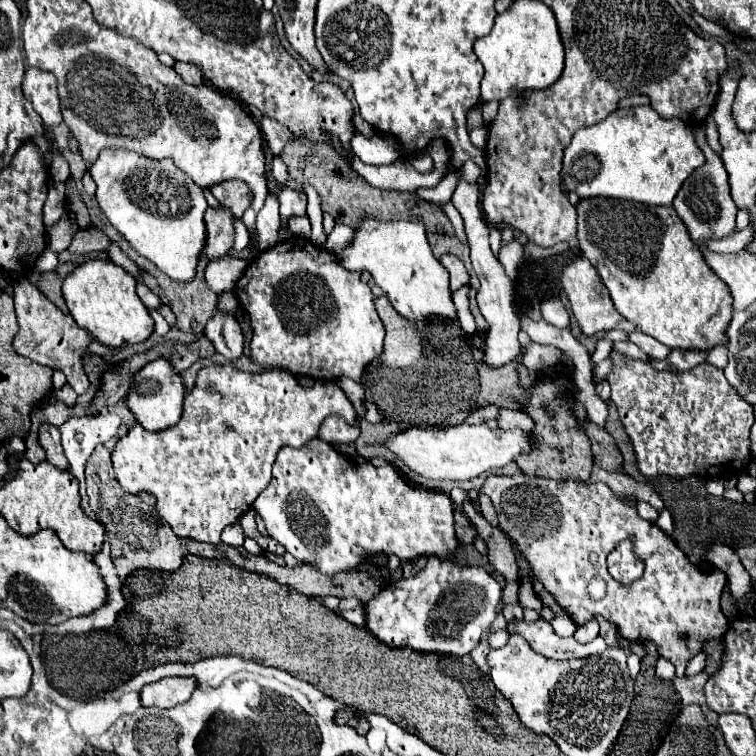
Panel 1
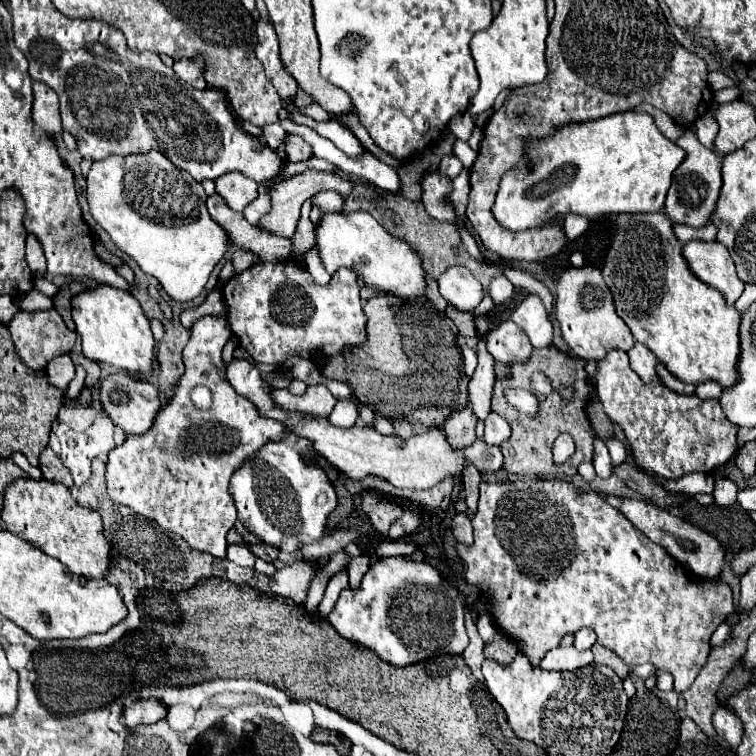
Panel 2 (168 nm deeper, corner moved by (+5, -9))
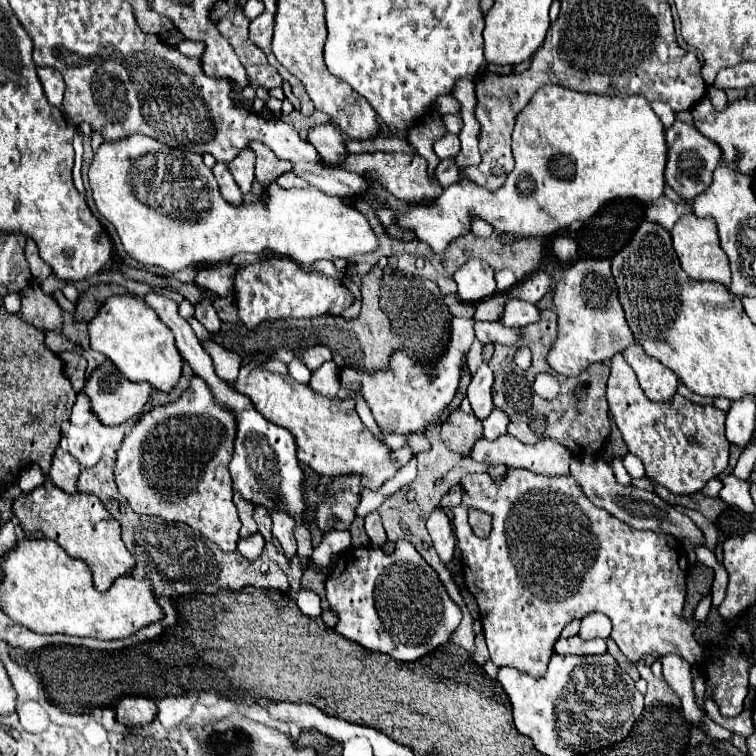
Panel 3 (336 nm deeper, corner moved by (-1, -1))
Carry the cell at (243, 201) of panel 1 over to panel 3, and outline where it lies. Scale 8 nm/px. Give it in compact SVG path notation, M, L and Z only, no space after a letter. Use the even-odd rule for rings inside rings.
M245 147L231 163L229 163L229 169L239 185L239 189L243 191L243 195L247 195L251 191L251 181L255 177L255 153Z

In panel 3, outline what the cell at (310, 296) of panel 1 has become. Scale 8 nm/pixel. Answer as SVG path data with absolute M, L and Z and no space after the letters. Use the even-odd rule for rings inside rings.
M267 257L237 271L235 301L239 319L253 329L267 319L311 319L317 315L343 313L345 307L353 303L353 295L333 277L325 277L319 271L303 271L297 263L283 257Z

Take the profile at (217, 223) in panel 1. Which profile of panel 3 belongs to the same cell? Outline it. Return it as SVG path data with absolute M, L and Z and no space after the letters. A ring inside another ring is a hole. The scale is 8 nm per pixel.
M217 161L215 167L213 167L213 175L215 175L217 183L219 183L221 195L227 197L227 201L231 201L233 205L239 205L243 201L243 193L239 191L239 187L237 187L237 183L235 183L229 167L227 167L227 163Z

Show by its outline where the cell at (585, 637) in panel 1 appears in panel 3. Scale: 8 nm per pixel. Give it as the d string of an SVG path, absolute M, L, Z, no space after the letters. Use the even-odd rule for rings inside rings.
M589 613L581 619L579 637L583 639L609 639L611 635L611 621L603 613Z

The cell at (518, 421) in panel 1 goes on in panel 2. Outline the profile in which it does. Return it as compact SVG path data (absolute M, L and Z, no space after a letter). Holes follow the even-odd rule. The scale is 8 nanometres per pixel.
M495 411L489 413L489 417L485 419L485 435L483 439L489 443L489 445L501 445L503 441L507 441L511 437L511 429L509 429L509 423L497 415Z

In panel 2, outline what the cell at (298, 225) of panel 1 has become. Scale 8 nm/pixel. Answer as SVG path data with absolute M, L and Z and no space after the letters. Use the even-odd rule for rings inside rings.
M303 171L299 175L293 175L291 179L275 185L271 189L271 199L273 199L273 209L261 219L259 227L261 229L269 229L271 233L277 233L281 237L291 237L295 233L295 227L297 227L297 219L299 219L299 209L301 205L315 197L315 193L319 191L337 191L339 195L349 195L351 191L351 183L337 177L335 173L321 173L321 171Z

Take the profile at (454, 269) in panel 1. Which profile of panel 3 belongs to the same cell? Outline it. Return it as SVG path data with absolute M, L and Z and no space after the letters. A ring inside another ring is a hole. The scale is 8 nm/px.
M471 259L465 265L461 265L453 279L459 285L459 299L467 303L477 303L485 297L491 297L497 291L495 285L495 271L487 261L481 259Z

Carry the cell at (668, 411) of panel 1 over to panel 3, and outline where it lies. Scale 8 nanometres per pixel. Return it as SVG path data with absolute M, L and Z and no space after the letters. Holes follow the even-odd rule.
M619 353L611 359L607 399L609 399L609 411L613 415L613 421L615 421L617 429L621 431L629 453L637 455L643 461L645 473L651 481L667 487L671 493L675 493L675 495L693 495L693 493L701 491L709 479L721 475L723 469L727 467L729 445L727 445L727 439L723 437L723 433L725 433L725 413L719 411L713 405L707 405L707 407L695 405L695 403L687 401L681 395L675 395L671 403L653 403L653 401L649 401L645 397L645 393L639 391L639 383L637 383L637 377L635 377L633 369L623 361L623 357L619 357ZM691 435L697 441L689 441Z

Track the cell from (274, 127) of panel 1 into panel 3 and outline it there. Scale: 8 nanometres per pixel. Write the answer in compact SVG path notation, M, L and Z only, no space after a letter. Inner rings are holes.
M329 123L313 127L307 141L315 145L325 163L343 163L347 159L347 149L341 131Z

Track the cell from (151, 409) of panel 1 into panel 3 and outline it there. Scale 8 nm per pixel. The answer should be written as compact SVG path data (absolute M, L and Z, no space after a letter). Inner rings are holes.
M109 359L93 369L93 373L89 375L83 391L89 397L91 411L95 413L95 417L103 425L119 425L119 423L125 423L125 421L133 419L133 417L137 417L143 411L143 407L149 403L149 399L151 399L149 397L151 385L129 381L127 377L123 377L119 373L119 369Z

